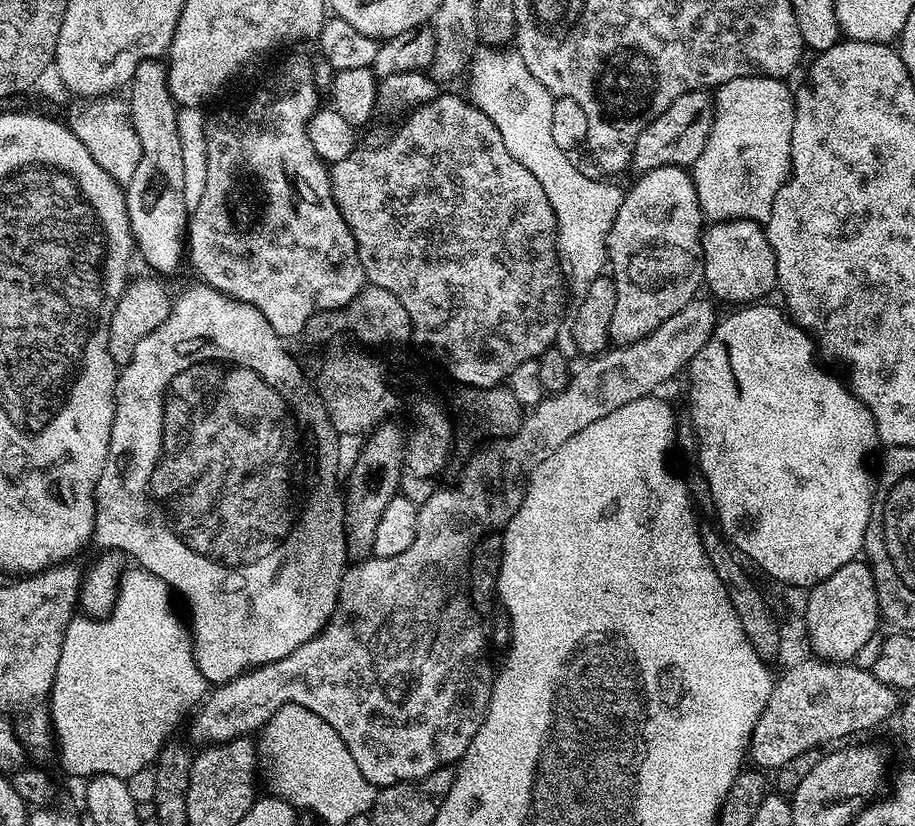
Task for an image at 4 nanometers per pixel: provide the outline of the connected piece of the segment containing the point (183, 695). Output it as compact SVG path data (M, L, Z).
M132 566L132 569L125 571L120 577L120 588L116 591L116 604L112 612L106 618L93 618L83 614L73 615L70 626L66 630L66 638L62 642L62 654L58 658L58 670L54 674L50 699L46 708L50 713L52 731L54 733L54 744L60 748L60 764L72 776L122 776L127 778L130 774L138 774L138 770L149 767L160 755L168 736L175 728L176 723L187 717L201 703L206 692L206 681L192 657L192 638L189 629L176 617L172 609L173 593L166 582L162 582L154 574L139 566Z

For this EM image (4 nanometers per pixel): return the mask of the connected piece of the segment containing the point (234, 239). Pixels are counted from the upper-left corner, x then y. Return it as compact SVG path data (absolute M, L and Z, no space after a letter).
M288 56L272 72L272 77L261 88L252 92L252 97L245 104L237 108L224 108L207 117L204 122L204 134L206 136L206 191L202 198L198 198L198 206L191 209L188 218L188 230L186 233L186 260L192 263L192 268L197 272L199 279L211 288L217 288L220 292L240 300L244 304L254 306L262 314L262 318L280 335L281 338L288 336L300 336L303 333L306 322L314 318L320 312L345 308L350 301L360 293L366 284L366 273L360 264L358 250L342 214L332 197L332 177L330 168L320 155L314 150L308 133L308 118L316 113L321 107L322 96L314 86L311 73L311 59L304 56Z

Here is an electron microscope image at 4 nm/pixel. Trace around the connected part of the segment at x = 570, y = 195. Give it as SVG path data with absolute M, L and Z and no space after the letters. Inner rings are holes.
M484 46L477 51L476 55L472 57L472 63L470 65L470 77L472 76L472 94L470 94L470 100L473 104L476 105L477 108L481 108L483 112L485 112L488 117L490 118L490 122L494 122L494 126L498 126L498 134L502 134L502 142L506 142L506 150L510 150L510 154L514 154L514 158L518 158L518 162L522 162L522 166L526 166L526 170L530 170L530 174L534 174L534 178L538 178L538 182L542 182L542 190L546 190L546 198L550 198L550 206L554 210L554 214L556 215L556 235L558 237L558 252L559 255L562 257L563 263L566 265L567 271L570 273L572 271L572 276L576 280L583 280L583 282L589 282L594 279L598 279L598 277L605 271L606 265L609 263L608 259L608 235L610 234L610 226L614 222L614 218L618 214L618 206L624 200L624 192L622 188L619 188L616 184L603 184L600 180L592 180L596 179L593 178L589 173L583 172L582 170L578 170L576 168L576 160L573 159L571 155L567 152L563 152L562 150L558 150L558 146L554 143L554 133L551 130L550 125L554 119L554 106L552 105L553 102L553 95L551 92L546 90L546 86L542 86L542 82L538 82L538 78L534 78L534 74L530 74L530 70L526 70L526 62L522 62L522 58L520 57L520 53L515 50L501 50L499 47L496 46Z

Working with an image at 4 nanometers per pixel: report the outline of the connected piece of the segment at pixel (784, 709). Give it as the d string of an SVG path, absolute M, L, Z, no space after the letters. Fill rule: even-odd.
M811 659L790 665L784 677L772 685L777 696L771 696L772 700L765 703L750 741L750 760L757 769L781 768L790 758L819 749L819 744L828 744L855 732L868 732L897 715L897 689L878 682L867 667L855 668L857 665L852 662Z

